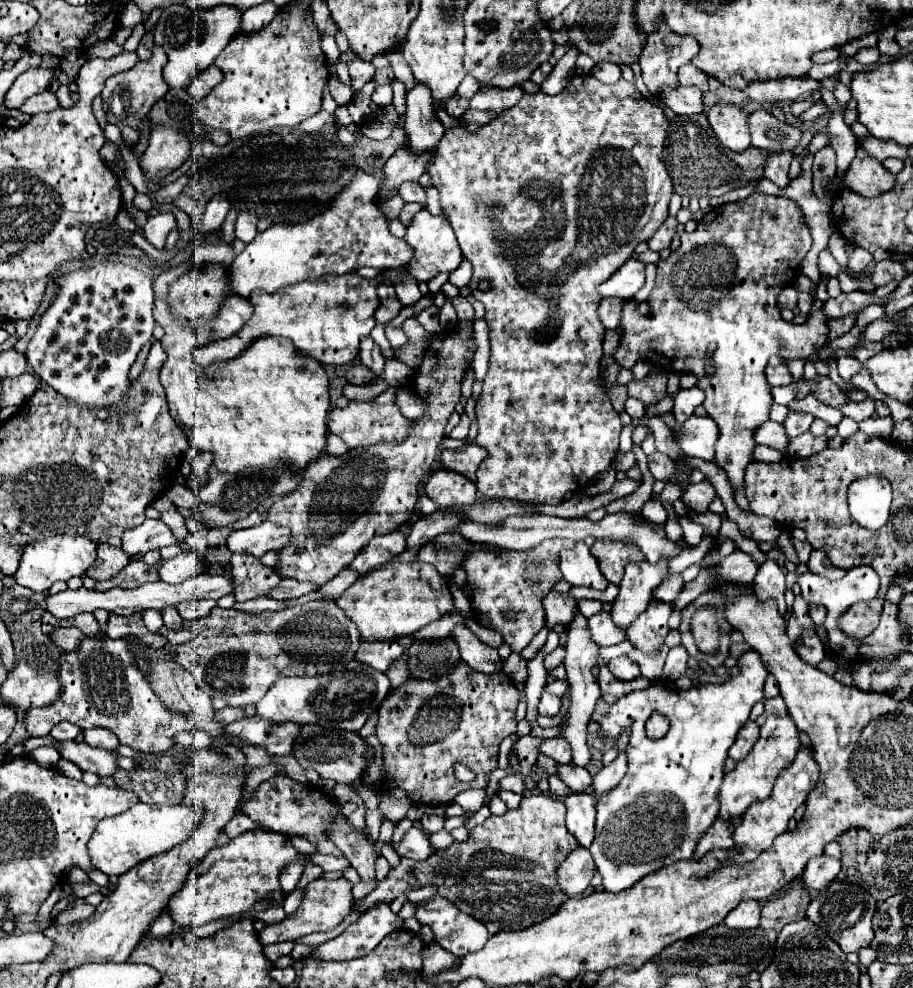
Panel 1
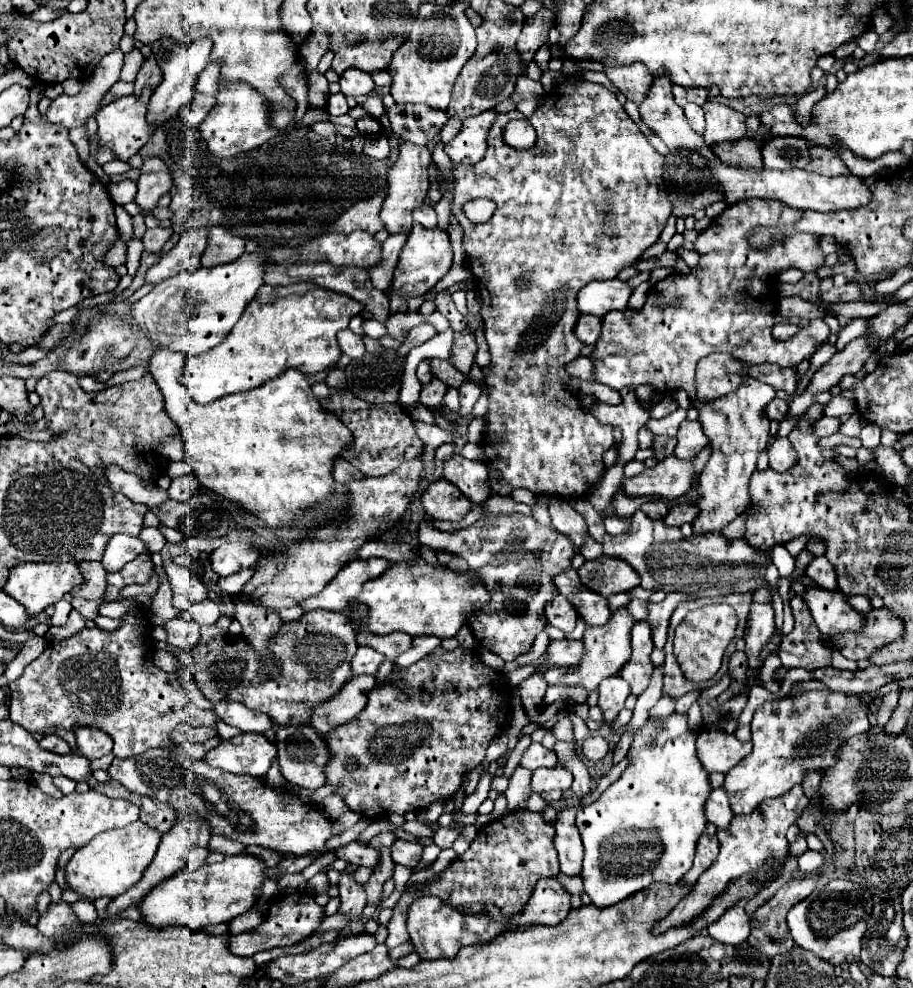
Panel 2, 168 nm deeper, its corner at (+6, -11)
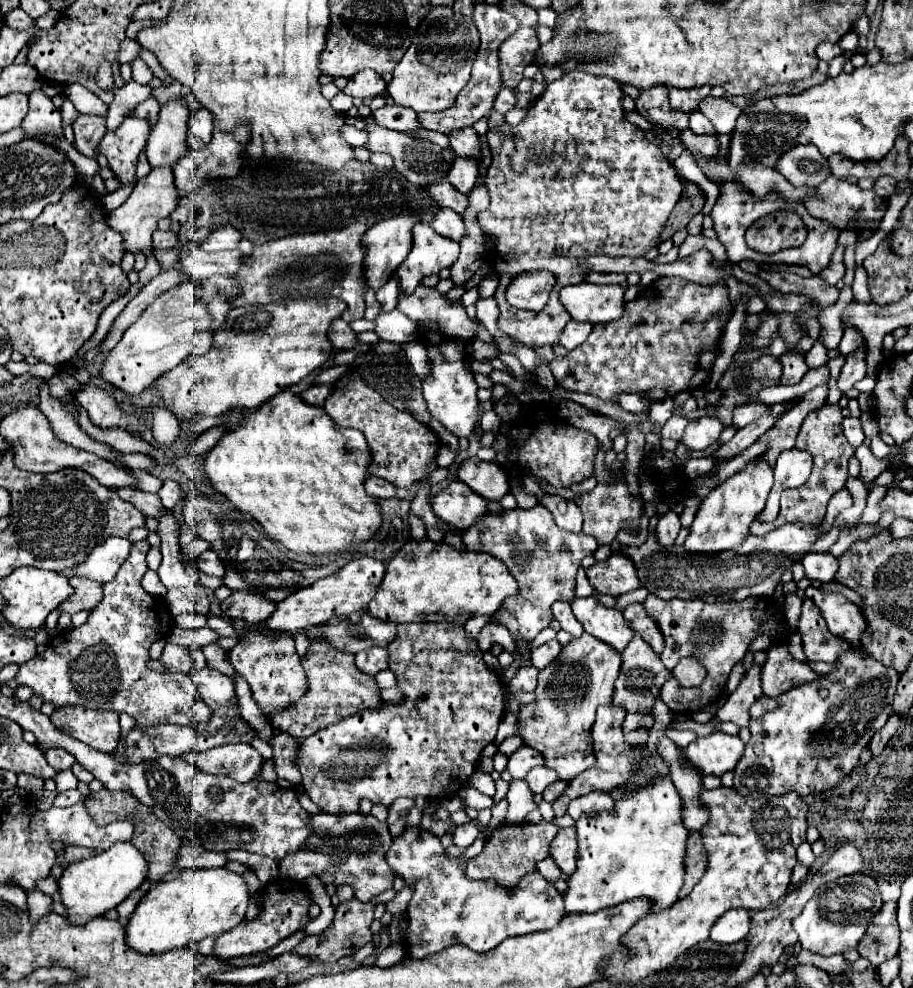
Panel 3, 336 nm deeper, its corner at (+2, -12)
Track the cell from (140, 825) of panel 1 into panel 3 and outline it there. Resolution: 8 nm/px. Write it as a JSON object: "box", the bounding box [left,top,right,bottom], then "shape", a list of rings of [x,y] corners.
{"box":[58,842,146,926],"shape":[[[118,842],[110,850],[94,858],[70,864],[62,872],[62,878],[58,880],[60,884],[58,890],[62,894],[62,904],[66,908],[66,920],[72,926],[80,926],[92,918],[104,916],[108,910],[116,908],[122,900],[126,900],[128,894],[136,890],[144,880],[146,880],[146,860],[136,850],[136,846],[132,846],[132,842]]]}

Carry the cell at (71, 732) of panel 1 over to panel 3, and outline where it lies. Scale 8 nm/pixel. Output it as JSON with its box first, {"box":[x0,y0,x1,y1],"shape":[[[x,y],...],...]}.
{"box":[46,748,76,772],"shape":[[[50,748],[50,750],[46,750],[46,760],[48,760],[48,764],[56,770],[56,772],[62,772],[62,770],[68,770],[68,768],[72,768],[72,764],[76,762],[74,760],[74,756],[72,754],[68,754],[64,748]]]}

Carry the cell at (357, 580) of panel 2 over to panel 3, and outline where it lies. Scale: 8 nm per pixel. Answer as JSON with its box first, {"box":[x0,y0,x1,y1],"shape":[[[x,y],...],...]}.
{"box":[264,556,386,634],"shape":[[[362,556],[358,560],[352,560],[346,566],[342,566],[340,570],[336,570],[334,574],[320,578],[310,588],[300,588],[300,590],[292,592],[288,598],[284,598],[282,602],[278,602],[276,610],[266,620],[264,630],[278,632],[278,634],[282,634],[282,632],[296,634],[310,626],[320,626],[320,624],[326,624],[336,618],[350,618],[354,612],[364,610],[368,606],[370,598],[374,598],[380,582],[384,578],[384,572],[386,572],[384,564],[374,558]]]}

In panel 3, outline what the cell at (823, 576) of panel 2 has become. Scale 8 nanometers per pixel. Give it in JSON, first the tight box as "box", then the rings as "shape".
{"box":[802,552,838,584],"shape":[[[810,552],[802,560],[806,578],[820,580],[822,584],[834,580],[834,570],[838,570],[838,558],[834,558],[830,552]]]}

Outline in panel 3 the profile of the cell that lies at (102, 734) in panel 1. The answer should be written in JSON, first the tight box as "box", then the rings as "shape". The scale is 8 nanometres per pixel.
{"box":[50,706,120,754],"shape":[[[62,706],[52,712],[50,720],[60,732],[88,744],[98,752],[110,754],[118,746],[120,724],[118,724],[118,714],[114,710]]]}

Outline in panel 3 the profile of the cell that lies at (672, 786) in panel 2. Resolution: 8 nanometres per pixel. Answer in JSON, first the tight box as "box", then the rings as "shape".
{"box":[562,776,688,914],"shape":[[[658,776],[650,786],[640,788],[624,800],[618,800],[614,814],[584,814],[576,822],[578,832],[578,856],[576,872],[566,880],[566,890],[562,892],[564,914],[574,912],[598,912],[608,906],[616,906],[634,898],[650,898],[652,908],[648,914],[658,914],[670,908],[678,900],[678,890],[684,884],[684,850],[688,830],[680,820],[682,802],[670,778]]]}

